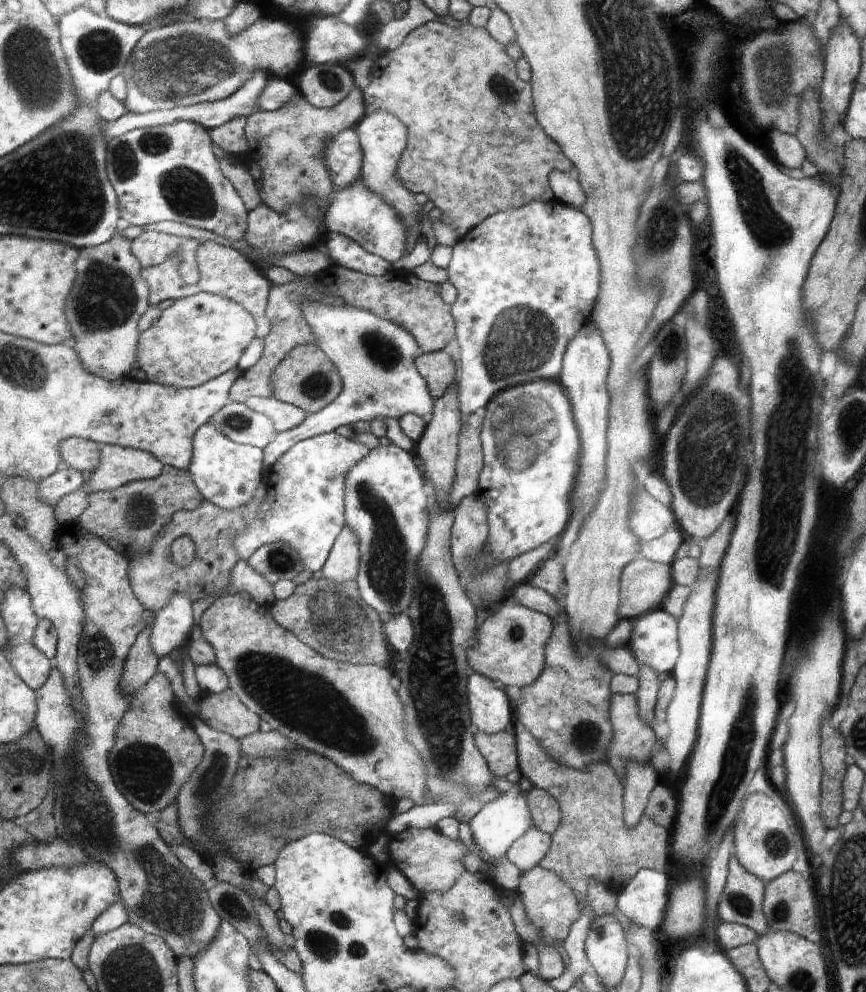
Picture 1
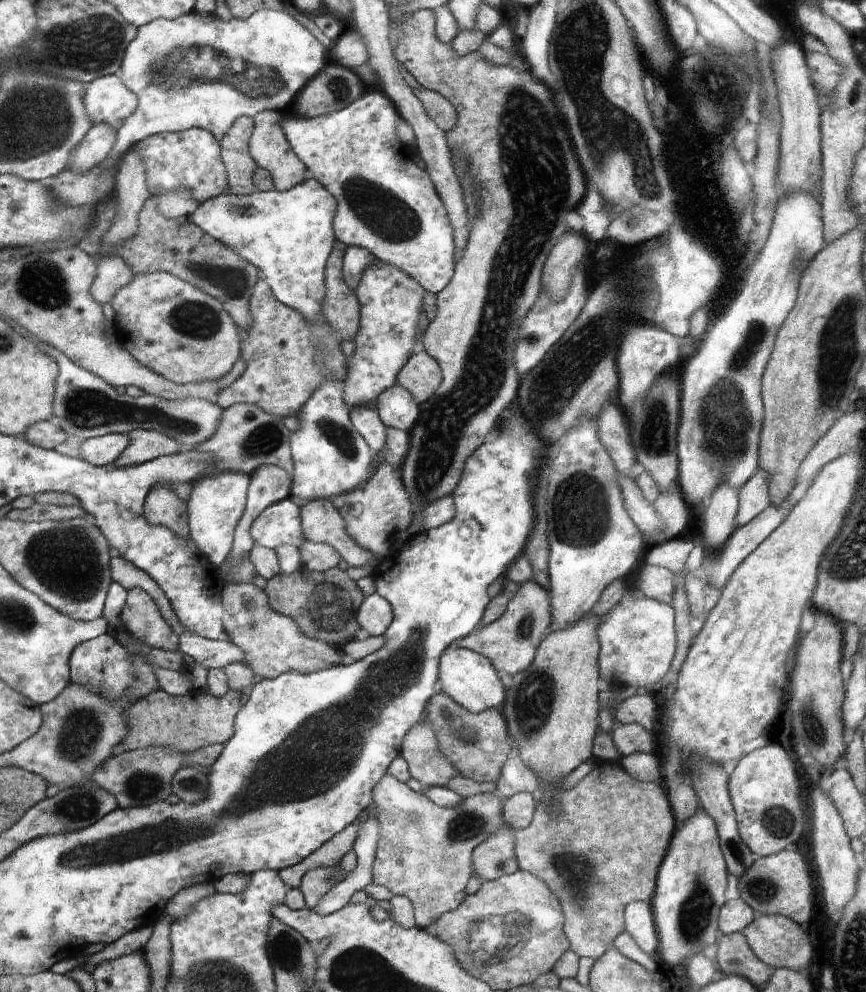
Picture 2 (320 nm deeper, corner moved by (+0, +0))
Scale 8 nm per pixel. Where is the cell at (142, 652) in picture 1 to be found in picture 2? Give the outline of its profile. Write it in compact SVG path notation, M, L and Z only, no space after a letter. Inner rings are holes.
M170 481L158 482L153 486L144 505L145 517L154 526L166 526L182 538L191 538L188 527L187 502L178 500L174 490L170 490Z

